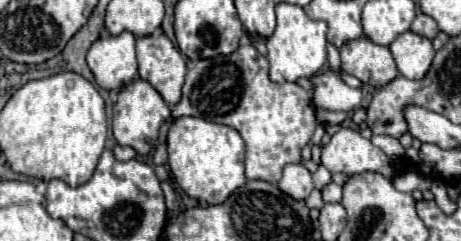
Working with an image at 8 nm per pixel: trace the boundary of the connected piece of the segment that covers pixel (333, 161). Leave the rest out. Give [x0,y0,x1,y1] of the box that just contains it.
[322,127,396,179]

